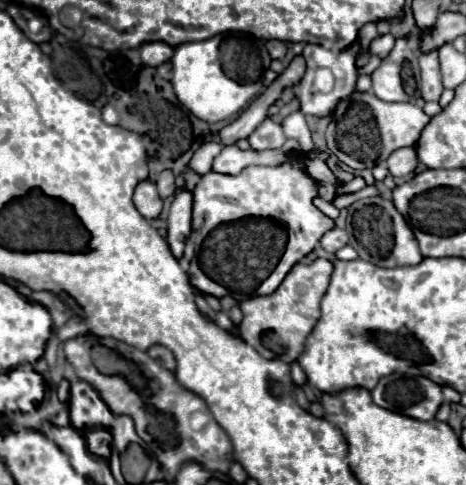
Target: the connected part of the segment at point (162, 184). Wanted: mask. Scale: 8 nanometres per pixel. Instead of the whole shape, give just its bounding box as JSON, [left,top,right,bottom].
[157,170,175,198]

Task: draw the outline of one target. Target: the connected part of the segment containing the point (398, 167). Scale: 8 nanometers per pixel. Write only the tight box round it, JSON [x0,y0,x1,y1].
[387,148,417,176]

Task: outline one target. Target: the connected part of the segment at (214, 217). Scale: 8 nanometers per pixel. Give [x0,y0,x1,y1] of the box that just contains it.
[193,158,335,296]

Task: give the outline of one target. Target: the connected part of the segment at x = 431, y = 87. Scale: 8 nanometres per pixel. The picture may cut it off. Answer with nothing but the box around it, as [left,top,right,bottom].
[419,52,443,102]

